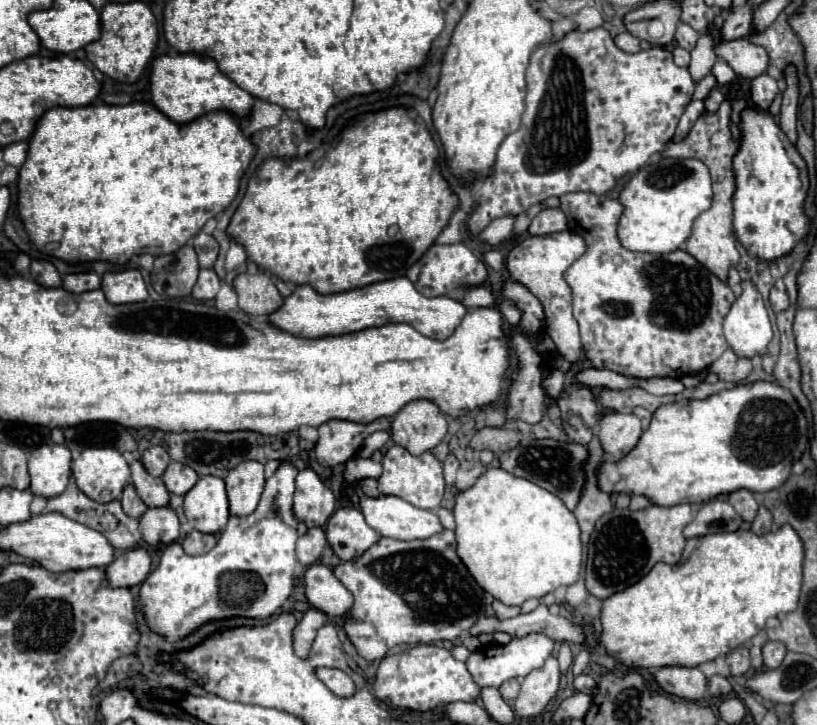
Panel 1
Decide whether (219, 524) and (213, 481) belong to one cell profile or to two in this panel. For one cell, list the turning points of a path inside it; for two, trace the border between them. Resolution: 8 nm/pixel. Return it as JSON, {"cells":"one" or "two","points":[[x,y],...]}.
{"cells":"one","points":[[223,511]]}

